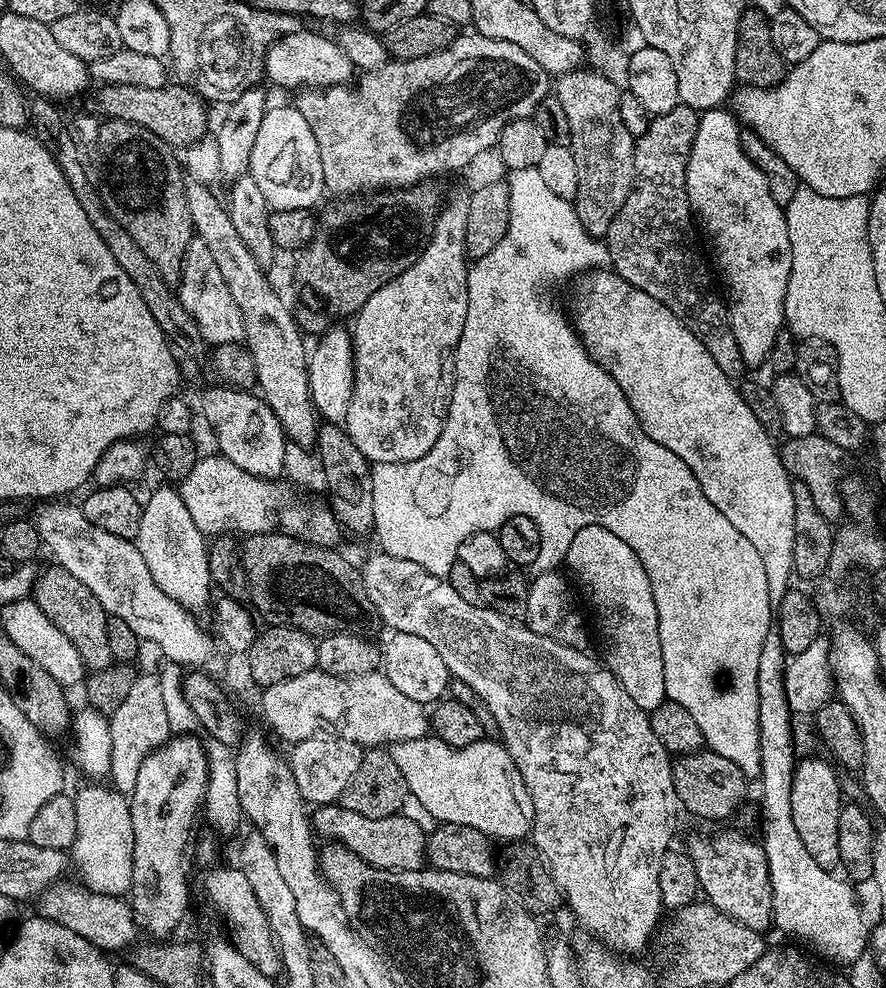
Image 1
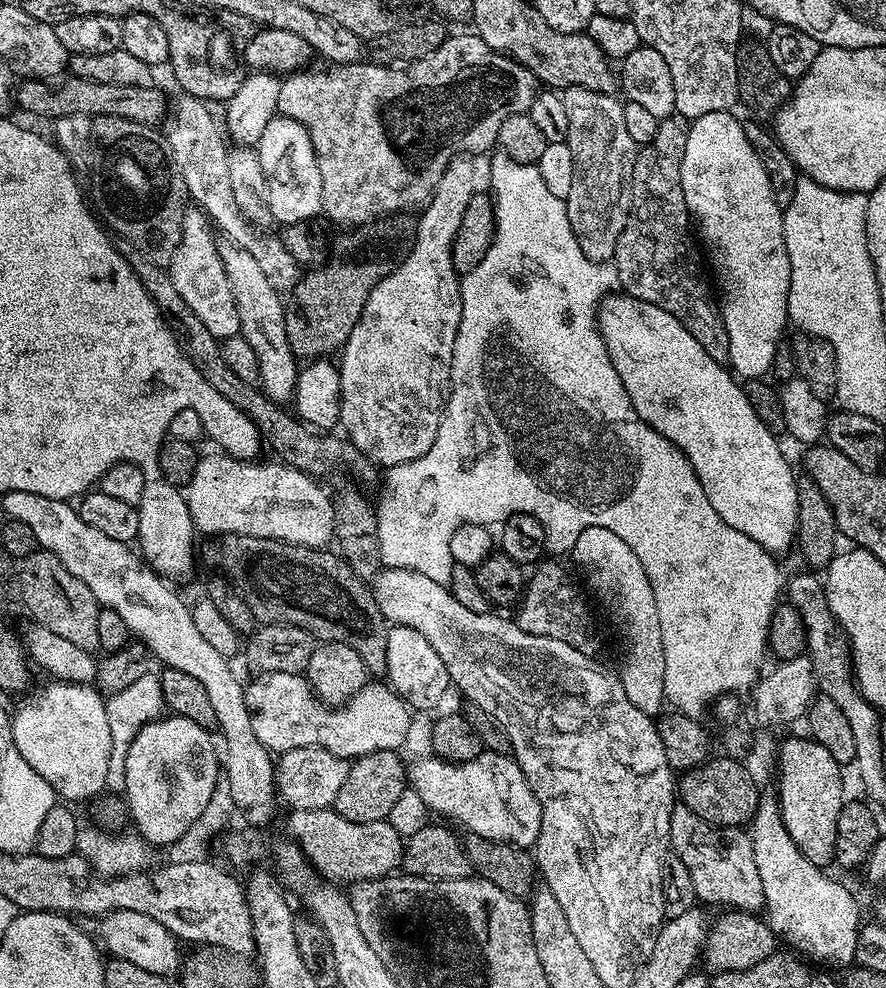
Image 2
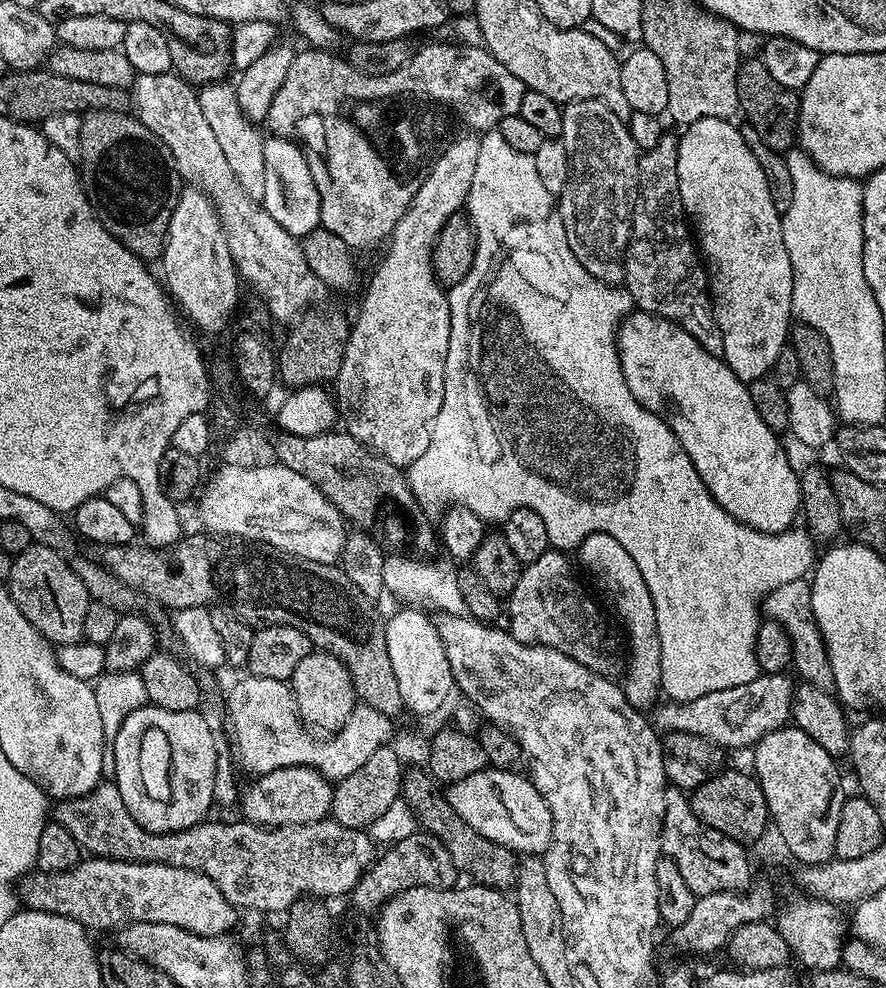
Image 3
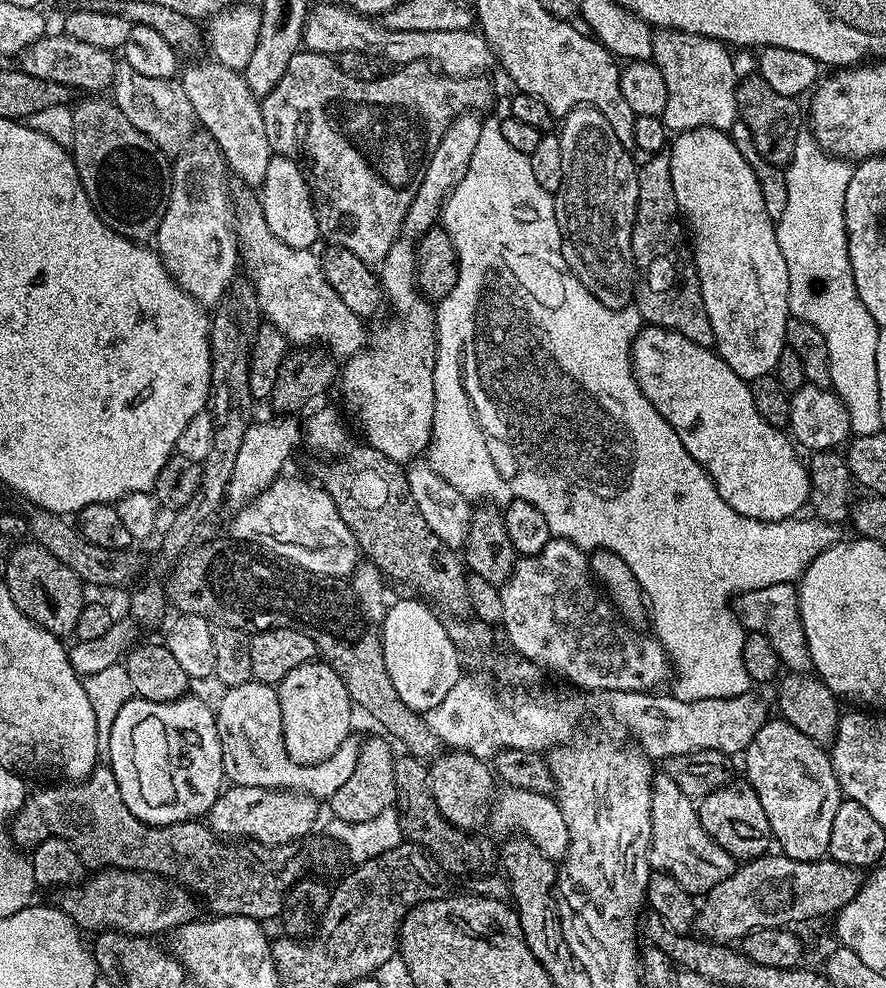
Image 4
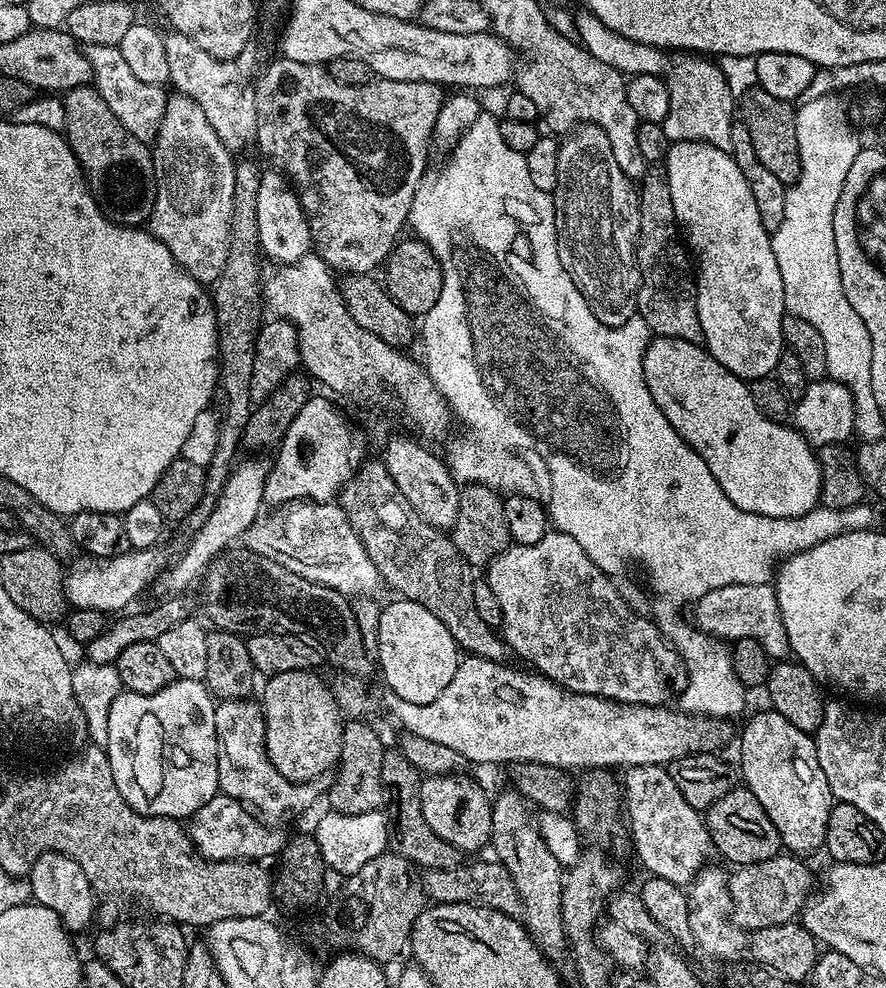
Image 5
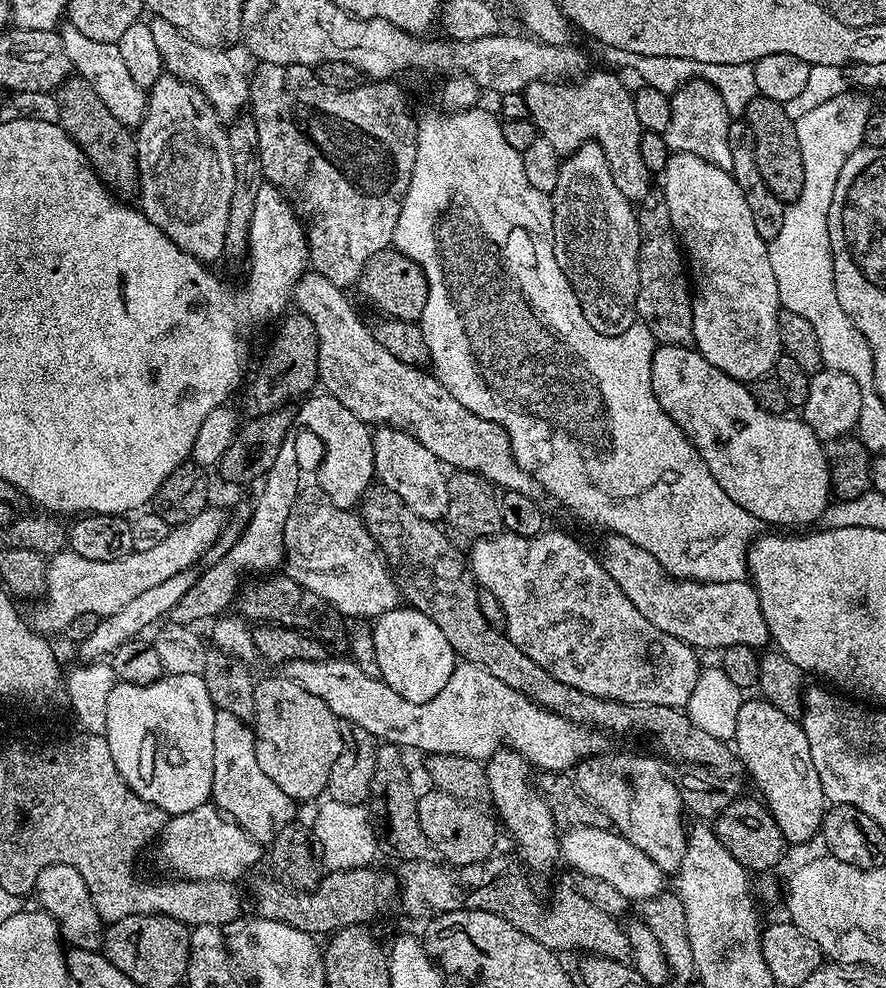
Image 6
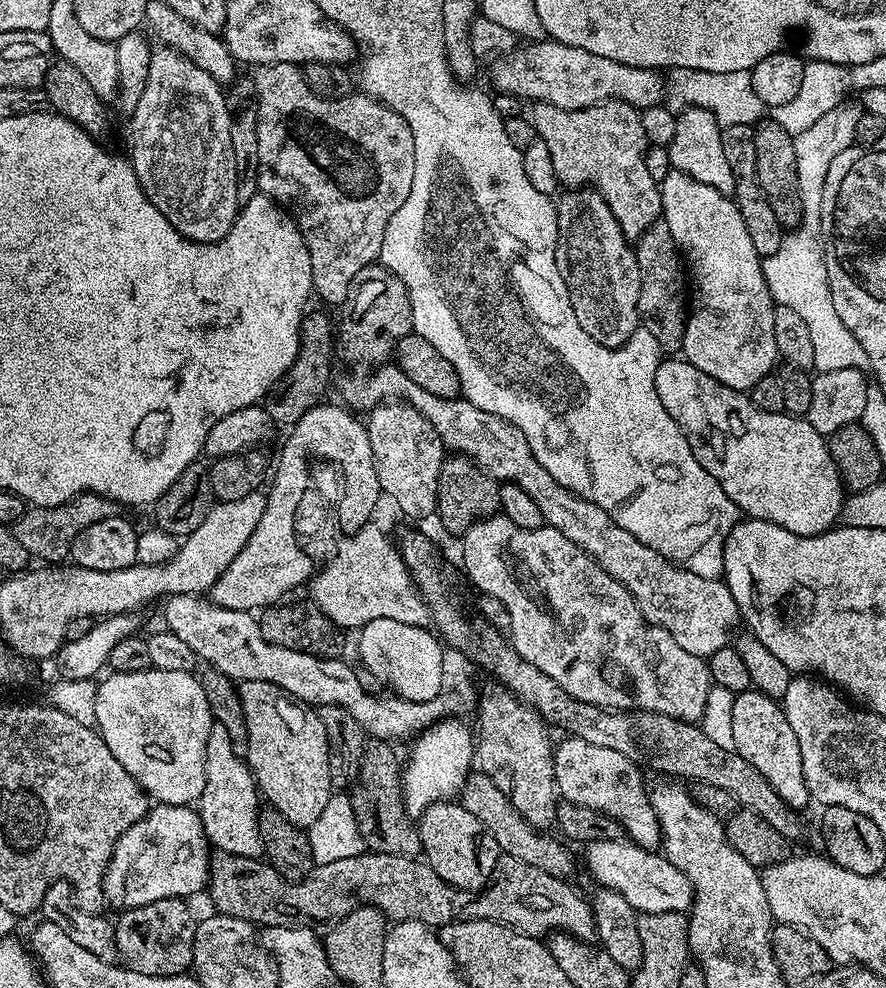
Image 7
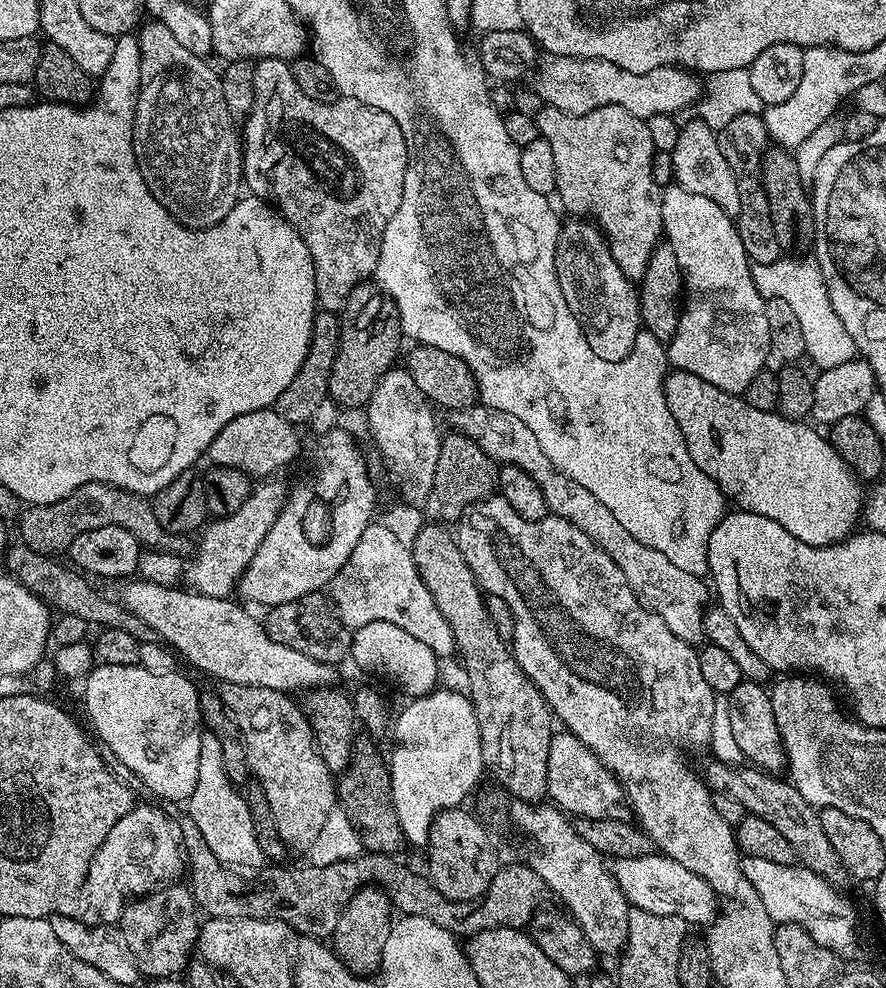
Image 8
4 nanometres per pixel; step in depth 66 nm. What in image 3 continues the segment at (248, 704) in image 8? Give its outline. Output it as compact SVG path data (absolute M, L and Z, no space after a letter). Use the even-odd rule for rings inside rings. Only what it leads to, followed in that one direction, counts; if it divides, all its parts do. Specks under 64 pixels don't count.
M313 650L306 658L302 658L302 662L298 662L298 667L294 670L290 687L301 720L313 729L321 728L324 734L339 732L345 722L351 720L352 711L358 707L350 670L346 670L342 661L329 652Z

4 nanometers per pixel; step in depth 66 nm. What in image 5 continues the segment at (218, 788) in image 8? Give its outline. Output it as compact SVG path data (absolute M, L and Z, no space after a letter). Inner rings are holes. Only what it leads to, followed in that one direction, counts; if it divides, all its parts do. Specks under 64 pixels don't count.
M251 699L225 700L216 704L214 726L218 742L218 778L220 792L250 806L261 821L280 826L291 812L300 812L316 800L316 784L286 779L268 761L264 748L264 713Z

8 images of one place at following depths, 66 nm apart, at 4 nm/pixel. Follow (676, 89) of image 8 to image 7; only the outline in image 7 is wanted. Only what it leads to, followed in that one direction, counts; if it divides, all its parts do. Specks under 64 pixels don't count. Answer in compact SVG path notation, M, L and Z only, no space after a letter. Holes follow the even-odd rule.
M540 38L493 59L492 84L496 92L520 97L524 102L541 102L570 110L588 108L604 100L621 100L637 110L659 105L665 99L666 80L659 71L635 68L590 54L578 46L566 46L551 38Z

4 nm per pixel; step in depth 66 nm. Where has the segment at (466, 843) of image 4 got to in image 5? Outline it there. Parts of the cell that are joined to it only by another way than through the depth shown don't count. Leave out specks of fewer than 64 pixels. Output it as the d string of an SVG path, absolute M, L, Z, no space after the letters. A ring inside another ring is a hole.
M388 750L384 753L384 762L380 771L383 787L396 792L396 820L394 816L394 831L390 836L391 851L400 855L417 869L435 870L438 868L457 868L462 862L462 853L450 842L442 842L430 826L426 826L426 818L422 816L420 801L420 781L422 774L405 758L399 750Z

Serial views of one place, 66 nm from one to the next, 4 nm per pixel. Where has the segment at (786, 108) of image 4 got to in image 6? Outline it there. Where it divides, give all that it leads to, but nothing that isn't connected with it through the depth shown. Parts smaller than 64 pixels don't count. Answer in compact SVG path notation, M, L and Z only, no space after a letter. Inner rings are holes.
M758 95L746 106L742 119L754 130L754 142L756 143L756 161L758 162L758 174L762 174L762 182L785 205L792 204L802 194L802 182L804 181L804 167L802 166L802 154L798 146L798 134L796 133L796 121L786 114L783 104L774 102L770 98Z

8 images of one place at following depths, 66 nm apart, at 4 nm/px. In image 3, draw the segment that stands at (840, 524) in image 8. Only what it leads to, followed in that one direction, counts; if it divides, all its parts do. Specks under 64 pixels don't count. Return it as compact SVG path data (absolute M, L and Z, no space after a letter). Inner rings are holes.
M639 310L629 312L620 322L616 333L616 345L620 355L622 374L626 378L626 386L630 386L630 394L634 394L634 398L643 408L650 410L650 414L658 414L658 418L662 418L666 422L666 426L670 426L670 430L674 430L678 442L682 442L682 450L686 450L686 454L690 454L690 462L694 462L694 470L698 470L698 478L702 478L702 482L706 486L706 490L710 490L714 502L718 502L718 506L722 506L722 510L726 510L726 514L730 514L738 522L759 532L785 532L787 528L793 527L797 523L800 512L800 477L797 469L792 469L792 464L788 461L783 446L780 445L781 437L772 432L770 426L766 426L766 422L762 422L762 418L758 418L758 410L754 410L754 402L750 402L747 383L739 380L721 357L710 354L710 350L698 346L698 342L694 342L694 338L690 338L690 334L686 334L686 330L682 330L682 326L649 312Z

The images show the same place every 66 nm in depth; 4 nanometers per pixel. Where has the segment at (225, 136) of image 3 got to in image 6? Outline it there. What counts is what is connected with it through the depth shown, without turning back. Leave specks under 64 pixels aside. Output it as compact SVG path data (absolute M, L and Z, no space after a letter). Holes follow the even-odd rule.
M156 18L151 21L154 43L158 46L158 54L164 58L164 67L179 80L185 80L196 88L201 88L208 101L214 106L221 118L232 118L241 111L240 108L249 103L249 77L231 60L227 51L202 46L194 42L185 32L180 32L170 22Z

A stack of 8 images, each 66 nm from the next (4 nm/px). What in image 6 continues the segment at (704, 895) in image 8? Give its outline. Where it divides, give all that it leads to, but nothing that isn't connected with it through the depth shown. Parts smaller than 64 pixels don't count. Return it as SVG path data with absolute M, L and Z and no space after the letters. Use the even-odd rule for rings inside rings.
M569 828L559 835L559 857L569 864L569 869L602 879L614 886L629 902L643 902L665 891L666 874L638 846L634 846L615 830L602 828Z

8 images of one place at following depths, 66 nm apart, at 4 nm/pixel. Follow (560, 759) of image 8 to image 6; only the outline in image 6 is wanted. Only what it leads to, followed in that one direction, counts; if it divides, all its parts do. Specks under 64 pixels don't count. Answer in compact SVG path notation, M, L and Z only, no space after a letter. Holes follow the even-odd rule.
M605 751L580 761L574 779L581 794L604 813L607 823L654 862L665 874L676 874L684 857L686 809L675 779L660 769L652 756Z

